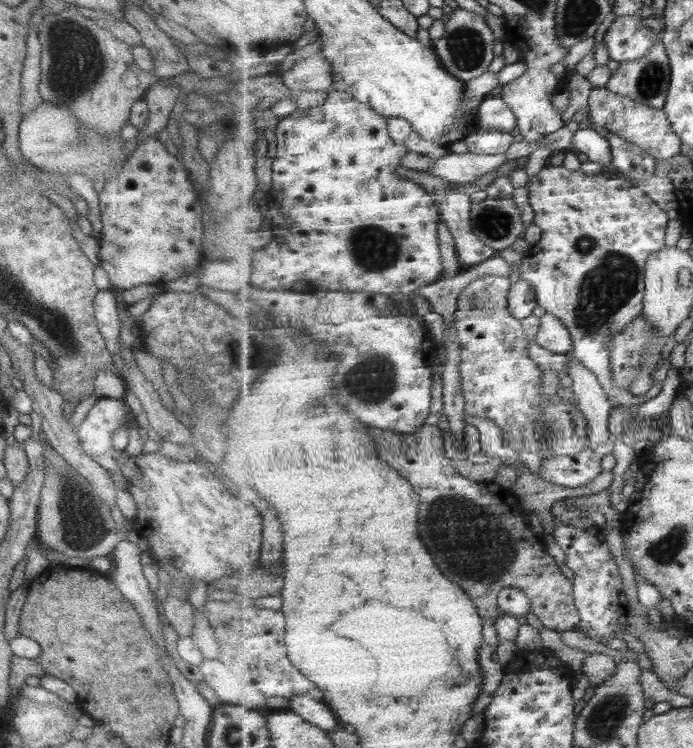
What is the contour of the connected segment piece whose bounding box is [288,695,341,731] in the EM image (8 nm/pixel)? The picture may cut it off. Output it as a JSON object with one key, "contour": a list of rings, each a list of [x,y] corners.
{"contour":[[[306,695],[295,696],[290,699],[288,710],[324,731],[335,730],[341,725],[330,706],[323,704],[323,699],[313,700]]]}

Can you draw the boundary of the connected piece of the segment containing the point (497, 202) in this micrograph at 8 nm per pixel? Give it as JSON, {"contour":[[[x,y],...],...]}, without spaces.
{"contour":[[[511,197],[486,198],[480,203],[473,203],[472,206],[473,235],[498,252],[513,247],[526,232],[521,220],[521,210]]]}

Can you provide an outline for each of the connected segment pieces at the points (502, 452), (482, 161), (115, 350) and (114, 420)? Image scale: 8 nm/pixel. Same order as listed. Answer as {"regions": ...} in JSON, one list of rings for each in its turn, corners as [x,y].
{"regions":[[[[465,412],[465,421],[479,429],[481,442],[483,442],[482,455],[508,456],[508,458],[519,456],[517,450],[507,446],[501,426],[495,424],[491,418],[479,418],[479,416],[471,416]]],[[[471,151],[456,154],[449,152],[442,158],[434,160],[432,168],[427,172],[434,177],[457,184],[475,184],[475,182],[498,170],[505,160],[506,154],[475,154]]],[[[112,288],[98,290],[95,298],[93,299],[93,310],[95,322],[100,332],[105,346],[110,354],[119,355],[119,331],[120,331],[120,320],[118,319],[117,310],[120,304],[118,303],[118,293]]],[[[99,397],[77,427],[76,435],[83,452],[93,458],[112,450],[111,432],[127,426],[127,413],[123,399]]]]}

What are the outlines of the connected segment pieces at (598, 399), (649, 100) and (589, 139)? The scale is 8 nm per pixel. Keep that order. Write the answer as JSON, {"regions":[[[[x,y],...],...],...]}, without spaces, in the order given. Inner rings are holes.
{"regions":[[[[570,352],[567,354],[567,375],[572,379],[572,389],[578,399],[579,410],[588,421],[588,436],[591,445],[601,444],[605,446],[611,436],[609,431],[609,418],[611,418],[611,398],[601,387],[597,376],[579,358]]],[[[657,39],[655,45],[651,47],[651,53],[647,53],[647,56],[638,61],[620,63],[606,87],[614,94],[627,96],[651,108],[657,108],[658,110],[664,108],[672,82],[670,56],[667,54],[667,47],[665,46],[666,44],[662,39]]],[[[577,130],[573,136],[572,150],[586,154],[590,162],[606,170],[606,174],[618,174],[613,165],[611,144],[595,130]]]]}

